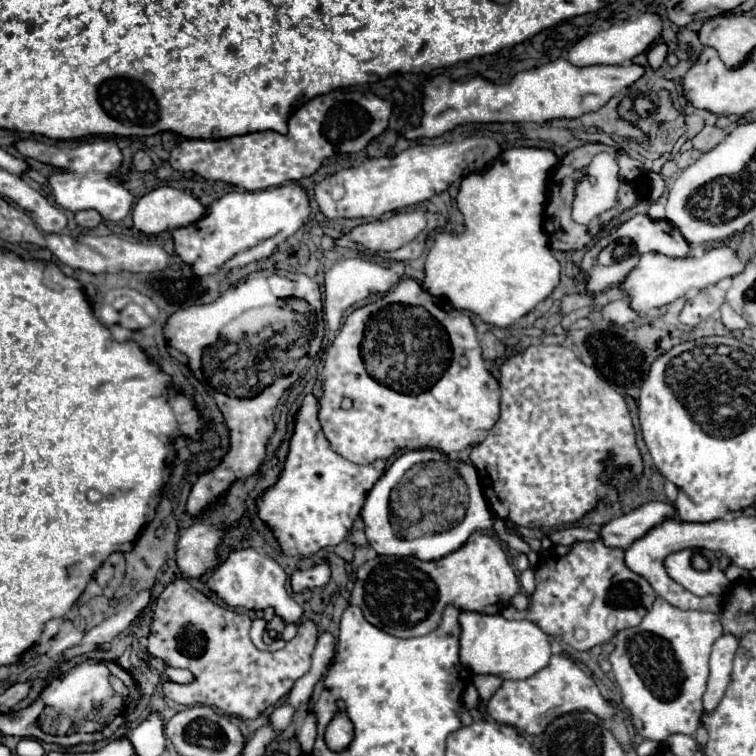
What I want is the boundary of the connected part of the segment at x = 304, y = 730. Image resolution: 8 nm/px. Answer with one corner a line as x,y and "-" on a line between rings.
309,711
307,717
305,717
305,723
301,725
301,729
299,729
299,733
297,733
297,739
299,739
299,743
301,743
301,751
303,751
303,753
305,753
305,751
311,753
313,743
315,743
315,737
317,737
317,717
315,717
313,711

